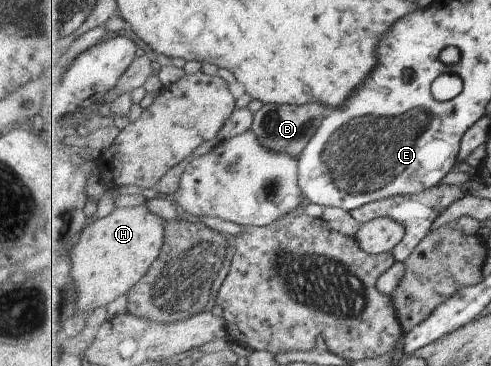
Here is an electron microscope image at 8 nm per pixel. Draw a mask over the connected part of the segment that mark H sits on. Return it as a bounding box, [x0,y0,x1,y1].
[61,205,165,341]

